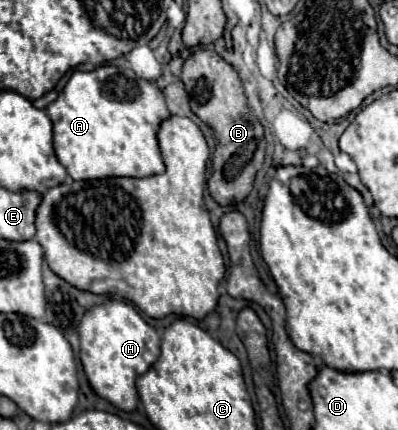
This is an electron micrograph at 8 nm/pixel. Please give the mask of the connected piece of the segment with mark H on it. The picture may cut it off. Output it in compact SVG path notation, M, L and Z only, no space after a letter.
M110 299L86 311L80 323L80 361L92 389L122 411L134 411L138 403L136 377L146 373L160 355L160 337L138 311L122 301Z

